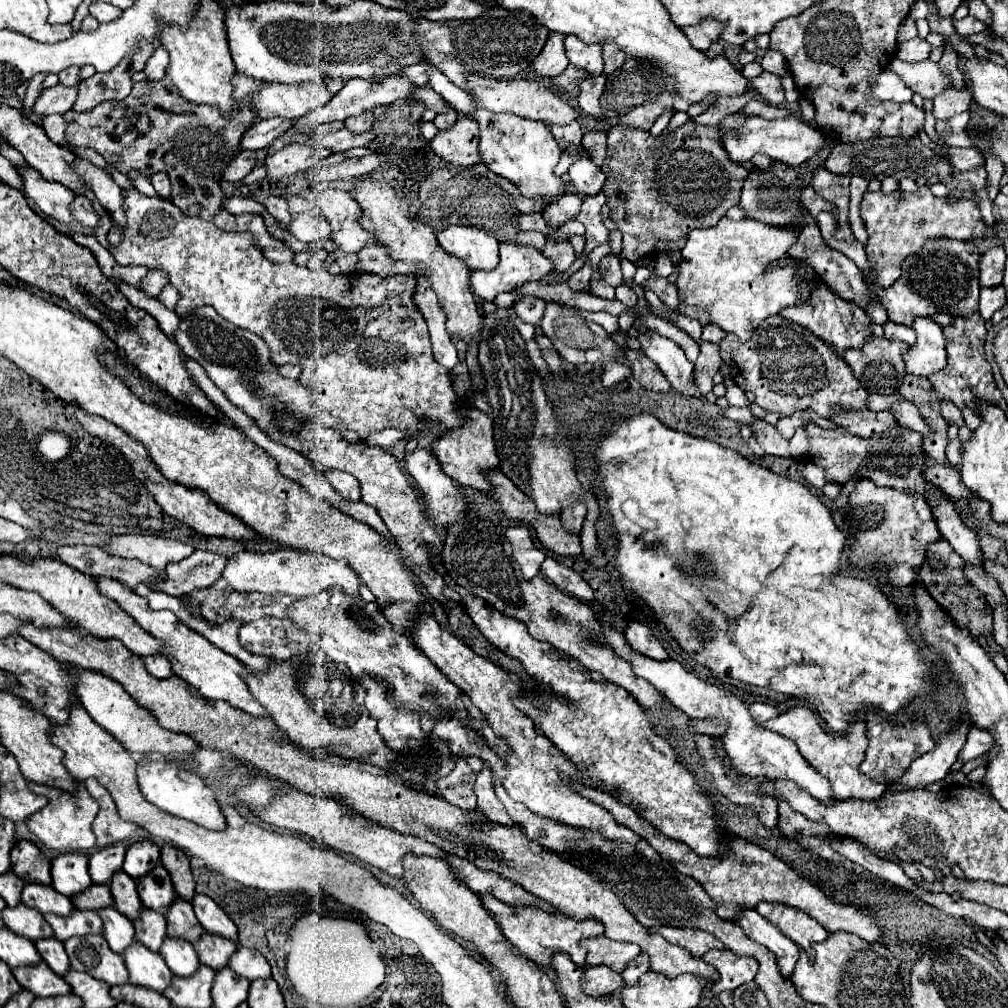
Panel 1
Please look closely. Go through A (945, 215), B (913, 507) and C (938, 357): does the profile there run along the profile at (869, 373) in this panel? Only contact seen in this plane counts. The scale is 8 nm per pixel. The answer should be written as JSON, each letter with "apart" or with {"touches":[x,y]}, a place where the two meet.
{"A":"apart","B":"apart","C":{"touches":[902,359]}}

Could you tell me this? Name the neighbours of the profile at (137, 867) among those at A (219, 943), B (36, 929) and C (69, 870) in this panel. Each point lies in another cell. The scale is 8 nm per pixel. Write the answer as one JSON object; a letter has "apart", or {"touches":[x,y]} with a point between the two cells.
{"A":"apart","B":"apart","C":"apart"}

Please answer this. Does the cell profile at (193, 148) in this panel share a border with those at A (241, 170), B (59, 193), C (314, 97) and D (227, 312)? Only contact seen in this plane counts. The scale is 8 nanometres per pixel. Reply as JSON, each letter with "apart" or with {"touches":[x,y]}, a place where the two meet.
{"A":{"touches":[228,164]},"B":"apart","C":{"touches":[250,98]},"D":{"touches":[214,223]}}

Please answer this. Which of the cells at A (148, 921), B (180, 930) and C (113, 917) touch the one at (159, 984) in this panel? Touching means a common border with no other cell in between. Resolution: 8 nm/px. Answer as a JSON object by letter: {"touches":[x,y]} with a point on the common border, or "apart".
{"A":{"touches":[146,946]},"B":"apart","C":{"touches":[128,946]}}

